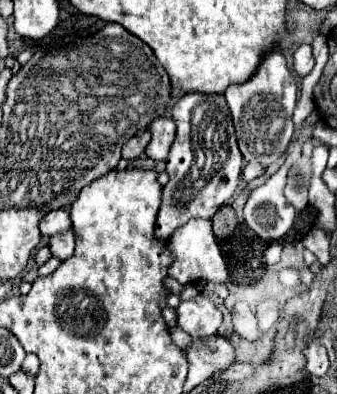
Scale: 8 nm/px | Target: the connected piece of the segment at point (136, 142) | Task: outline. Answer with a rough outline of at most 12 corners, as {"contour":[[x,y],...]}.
{"contour":[[150,131],[144,135],[132,137],[124,149],[122,159],[132,161],[138,159],[148,141]]}

